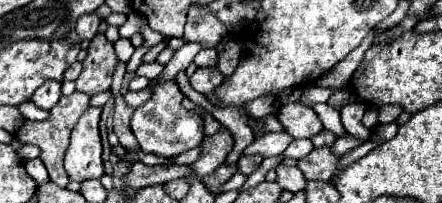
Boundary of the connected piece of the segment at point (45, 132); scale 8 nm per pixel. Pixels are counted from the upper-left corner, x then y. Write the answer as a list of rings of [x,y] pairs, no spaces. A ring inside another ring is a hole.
[[[75,91],[73,95],[69,97],[61,97],[59,103],[49,111],[49,119],[45,121],[25,121],[21,131],[17,133],[17,139],[23,141],[23,143],[29,143],[29,145],[37,145],[41,149],[41,161],[45,163],[47,167],[47,173],[49,173],[49,179],[53,183],[57,183],[59,187],[65,187],[69,183],[69,177],[63,169],[63,155],[67,151],[67,145],[69,145],[69,135],[71,135],[71,129],[75,127],[75,123],[79,121],[81,113],[89,107],[89,95],[85,93],[79,93]]]

